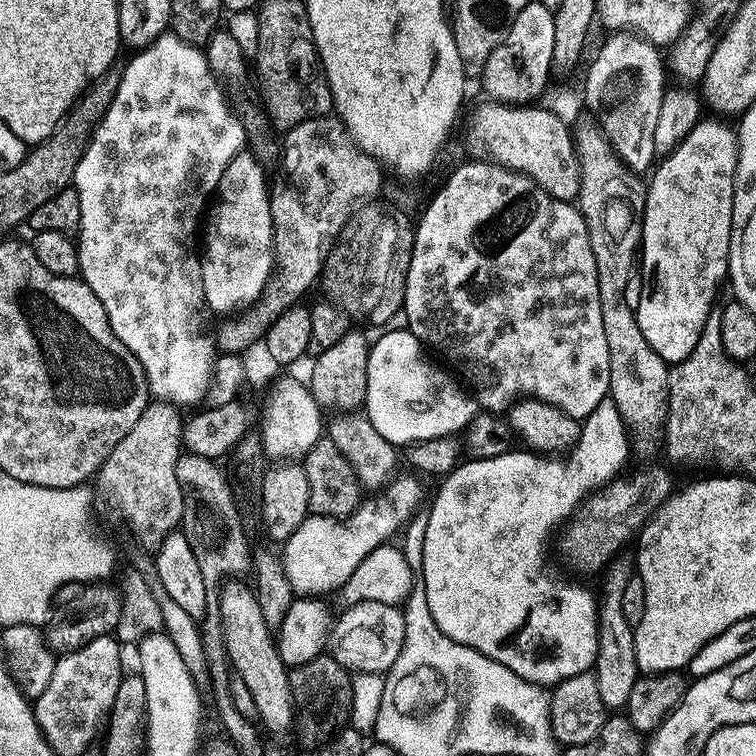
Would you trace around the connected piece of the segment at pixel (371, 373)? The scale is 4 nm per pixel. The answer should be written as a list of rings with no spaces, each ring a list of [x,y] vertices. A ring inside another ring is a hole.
[[[407,328],[382,335],[382,338],[370,344],[368,350],[368,385],[363,407],[374,430],[394,446],[411,446],[439,436],[463,433],[478,411],[478,405],[469,389],[451,371],[443,372],[438,365],[431,364],[424,357],[424,352],[425,345]]]

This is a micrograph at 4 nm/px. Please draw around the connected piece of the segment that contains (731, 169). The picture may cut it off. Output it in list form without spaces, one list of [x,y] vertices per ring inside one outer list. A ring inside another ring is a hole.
[[[701,118],[694,126],[694,130],[690,130],[690,134],[686,134],[686,138],[677,148],[663,157],[664,160],[655,165],[654,171],[651,173],[652,181],[649,179],[646,184],[646,195],[644,197],[644,229],[642,230],[642,255],[639,257],[638,264],[642,269],[644,267],[644,281],[640,284],[640,297],[635,297],[634,311],[636,313],[636,321],[638,322],[638,330],[642,330],[642,338],[646,338],[646,342],[650,342],[650,346],[654,350],[654,354],[658,354],[664,359],[665,364],[671,366],[681,364],[681,362],[689,356],[694,350],[694,346],[698,346],[698,338],[702,334],[702,326],[706,326],[706,318],[714,311],[712,304],[716,300],[716,291],[720,288],[720,283],[725,283],[728,275],[728,255],[730,254],[730,234],[732,233],[732,211],[734,210],[734,190],[736,189],[736,167],[738,166],[738,156],[740,154],[740,142],[738,132],[735,127],[732,128],[728,124],[723,124],[720,120],[708,120]]]

